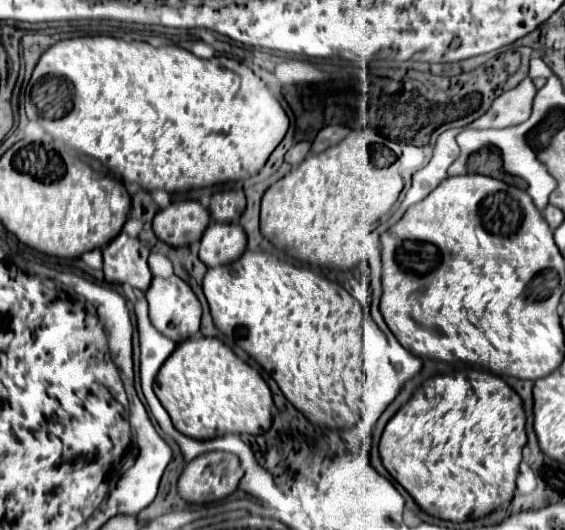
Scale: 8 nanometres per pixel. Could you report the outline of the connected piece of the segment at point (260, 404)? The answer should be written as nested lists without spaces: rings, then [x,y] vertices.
[[[189,338],[161,366],[155,394],[181,434],[211,440],[223,434],[263,434],[271,424],[271,390],[265,380],[217,338]]]

